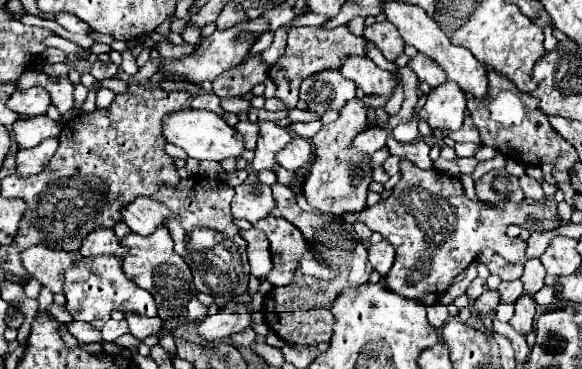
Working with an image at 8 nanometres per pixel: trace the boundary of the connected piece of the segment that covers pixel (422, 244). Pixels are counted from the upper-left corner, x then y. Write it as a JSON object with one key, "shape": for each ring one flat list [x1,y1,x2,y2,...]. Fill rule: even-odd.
{"shape":[[401,158,399,166,403,176,387,200,379,200,375,206,365,208,359,214,345,214,343,220,349,224,359,220,393,244,399,264,393,264,387,272,385,284,391,292,403,298,417,300,425,306,437,304,453,284,453,278,461,274,483,248,491,248,515,262,525,260,527,244,505,234,509,224,529,232,551,232,563,226,555,200,545,198,541,202,525,198,521,204,513,204,509,200,495,204,471,200,465,196,463,184,455,176,439,170,421,170,407,158]]}

